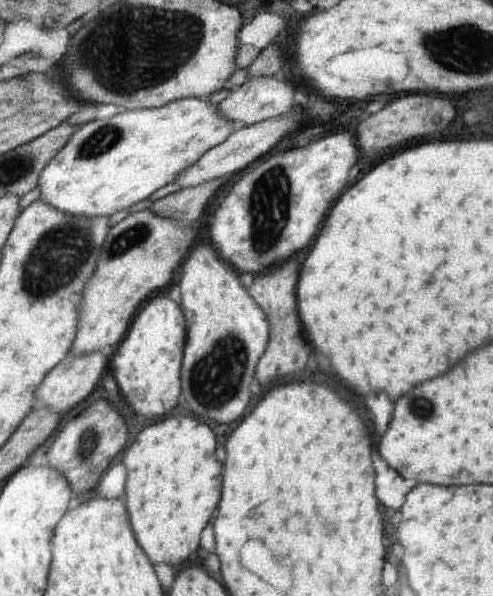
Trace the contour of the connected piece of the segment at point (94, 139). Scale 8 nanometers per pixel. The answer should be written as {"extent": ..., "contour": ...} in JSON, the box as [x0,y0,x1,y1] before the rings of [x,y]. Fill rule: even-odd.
{"extent":[38,98,239,218],"contour":[[[182,98],[165,106],[159,108],[149,109],[129,109],[125,112],[117,113],[110,119],[100,119],[96,121],[90,121],[79,127],[69,139],[69,142],[47,163],[47,166],[41,171],[38,178],[38,184],[41,195],[40,199],[45,201],[47,204],[54,206],[55,209],[70,215],[79,215],[84,217],[107,217],[109,218],[115,212],[123,210],[123,208],[129,208],[149,198],[153,192],[159,190],[162,186],[169,184],[169,182],[174,182],[177,180],[178,176],[185,169],[192,167],[209,149],[214,146],[221,144],[224,140],[227,140],[231,134],[239,127],[235,122],[227,120],[221,112],[217,105],[206,102],[204,99],[197,98]]]}

